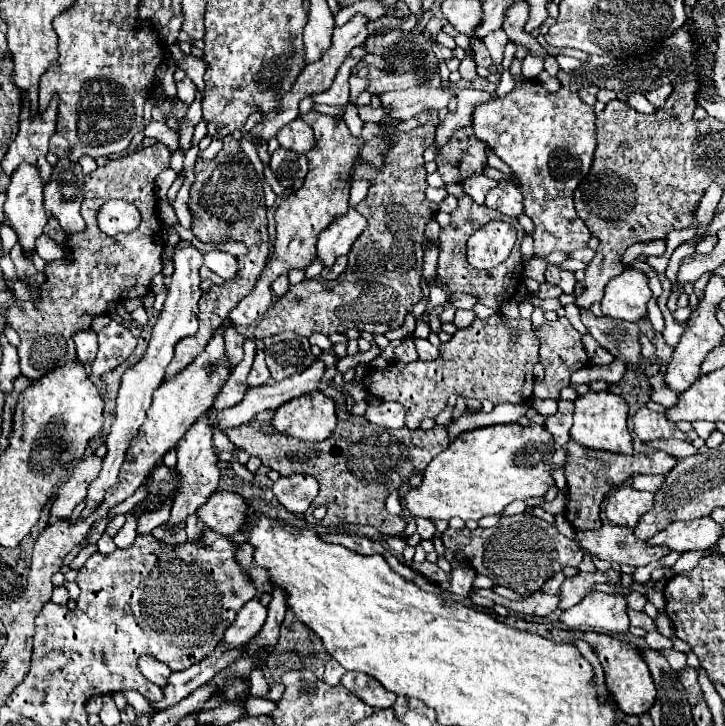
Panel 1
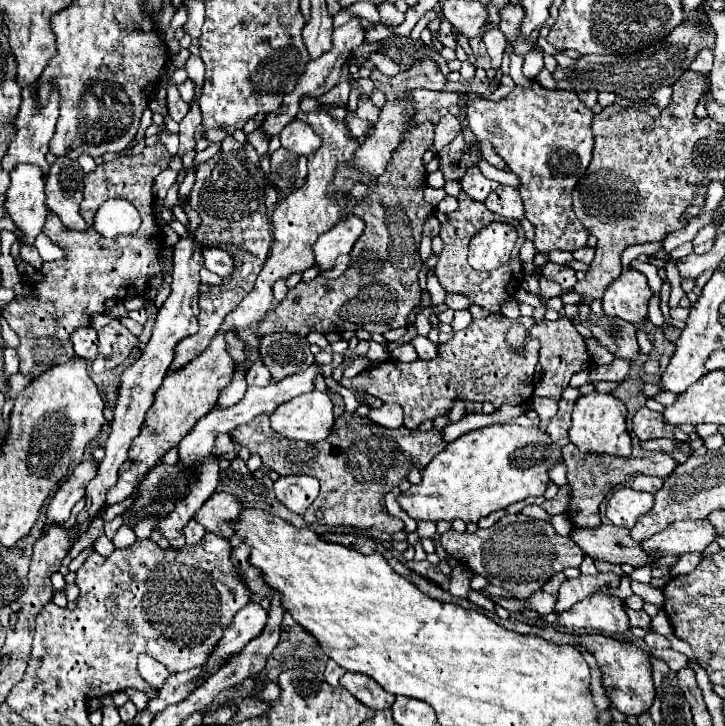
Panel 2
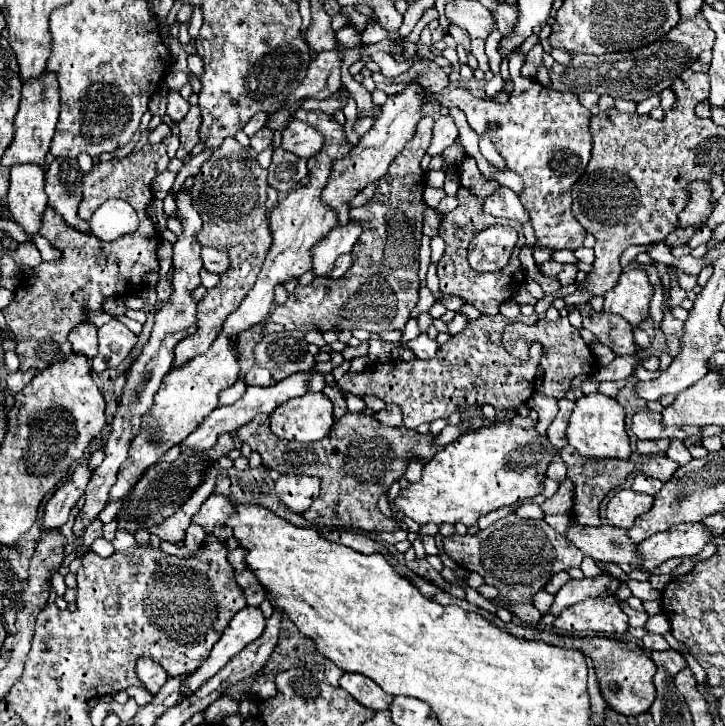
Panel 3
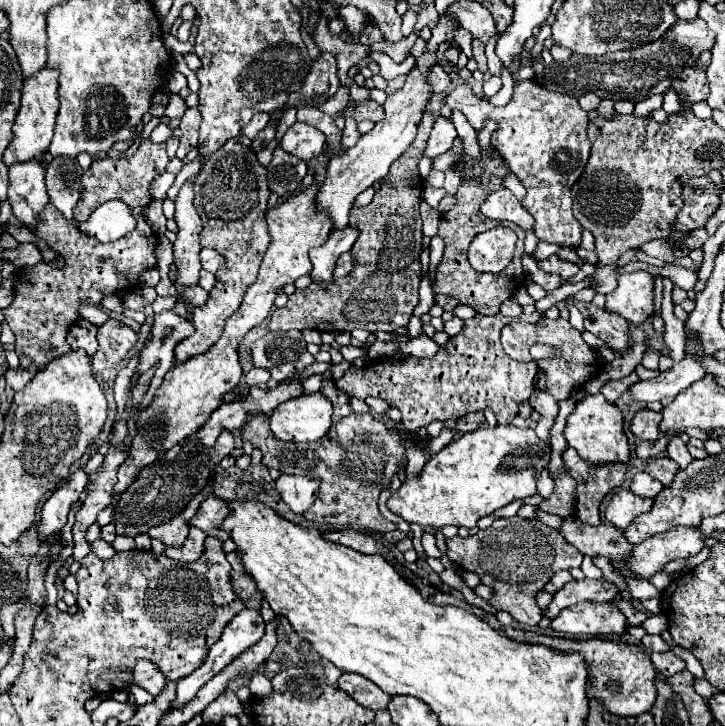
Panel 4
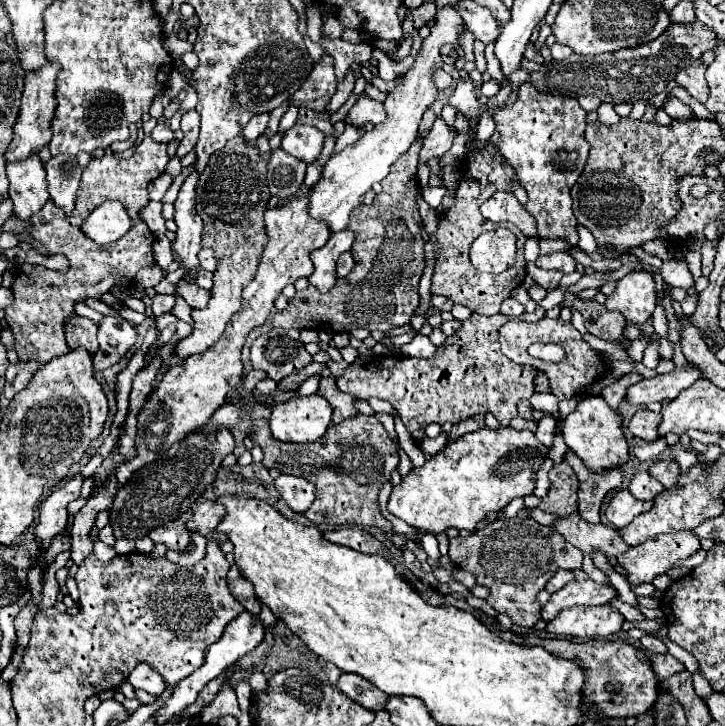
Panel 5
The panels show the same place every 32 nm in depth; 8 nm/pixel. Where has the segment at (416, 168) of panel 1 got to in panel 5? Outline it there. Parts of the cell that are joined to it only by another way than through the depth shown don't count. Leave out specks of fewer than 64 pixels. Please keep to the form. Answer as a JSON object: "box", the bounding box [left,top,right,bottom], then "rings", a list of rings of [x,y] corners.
{"box":[272,110,436,332],"rings":[[[432,110],[424,112],[418,140],[404,152],[394,164],[390,174],[382,180],[382,192],[376,194],[370,206],[360,206],[352,212],[348,228],[356,234],[350,248],[354,256],[354,268],[346,278],[338,278],[330,292],[320,292],[312,284],[296,292],[284,310],[278,310],[272,318],[272,328],[312,328],[326,332],[350,332],[354,328],[364,328],[368,332],[382,330],[390,332],[398,326],[406,326],[418,308],[418,282],[424,270],[424,238],[422,238],[422,218],[418,214],[418,194],[420,180],[416,174],[418,152],[422,150],[422,140],[430,132],[436,114]]]}

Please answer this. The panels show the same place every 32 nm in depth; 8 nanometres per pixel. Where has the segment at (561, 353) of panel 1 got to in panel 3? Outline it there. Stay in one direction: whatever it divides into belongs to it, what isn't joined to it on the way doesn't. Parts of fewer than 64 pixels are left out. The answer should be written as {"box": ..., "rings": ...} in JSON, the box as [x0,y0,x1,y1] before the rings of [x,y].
{"box":[504,318,598,400],"rings":[[[546,318],[538,320],[536,324],[532,326],[524,326],[524,324],[510,324],[506,326],[504,330],[504,346],[506,350],[512,354],[512,356],[518,356],[518,342],[524,346],[524,344],[530,344],[530,342],[540,342],[544,346],[544,354],[540,358],[540,366],[544,370],[544,380],[542,380],[542,386],[536,388],[538,394],[542,396],[552,396],[556,400],[564,398],[564,392],[570,388],[570,380],[578,374],[590,374],[598,368],[588,344],[582,340],[582,336],[578,334],[578,330],[570,324],[568,318],[558,318],[556,322],[550,322]]]}

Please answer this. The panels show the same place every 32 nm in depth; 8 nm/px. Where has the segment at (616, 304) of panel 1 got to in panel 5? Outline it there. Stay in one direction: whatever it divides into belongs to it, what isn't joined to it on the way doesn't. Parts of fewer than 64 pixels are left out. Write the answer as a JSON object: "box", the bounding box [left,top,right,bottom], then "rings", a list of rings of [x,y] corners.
{"box":[606,272,656,324],"rings":[[[628,272],[618,280],[614,294],[606,298],[608,310],[620,312],[626,322],[644,324],[656,308],[656,284],[650,272]]]}

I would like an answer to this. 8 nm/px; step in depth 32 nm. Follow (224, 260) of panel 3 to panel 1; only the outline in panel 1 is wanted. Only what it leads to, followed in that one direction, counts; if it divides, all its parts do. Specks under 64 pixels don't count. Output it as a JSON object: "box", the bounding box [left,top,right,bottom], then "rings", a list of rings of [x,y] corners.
{"box":[204,250,238,280],"rings":[[[212,250],[208,254],[204,254],[204,264],[216,272],[218,276],[222,276],[224,280],[232,280],[238,272],[238,264],[236,264],[236,256],[228,254],[228,252],[220,252],[220,250]]]}

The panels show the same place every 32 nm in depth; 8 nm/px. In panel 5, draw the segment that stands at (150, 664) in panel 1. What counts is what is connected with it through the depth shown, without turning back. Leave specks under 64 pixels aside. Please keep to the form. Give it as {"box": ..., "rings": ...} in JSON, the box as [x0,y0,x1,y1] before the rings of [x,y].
{"box":[128,664,166,696],"rings":[[[138,664],[132,670],[128,682],[134,688],[142,688],[142,690],[150,692],[152,696],[160,696],[164,692],[164,688],[166,688],[166,684],[160,680],[160,674],[152,666],[148,666],[148,664]]]}

